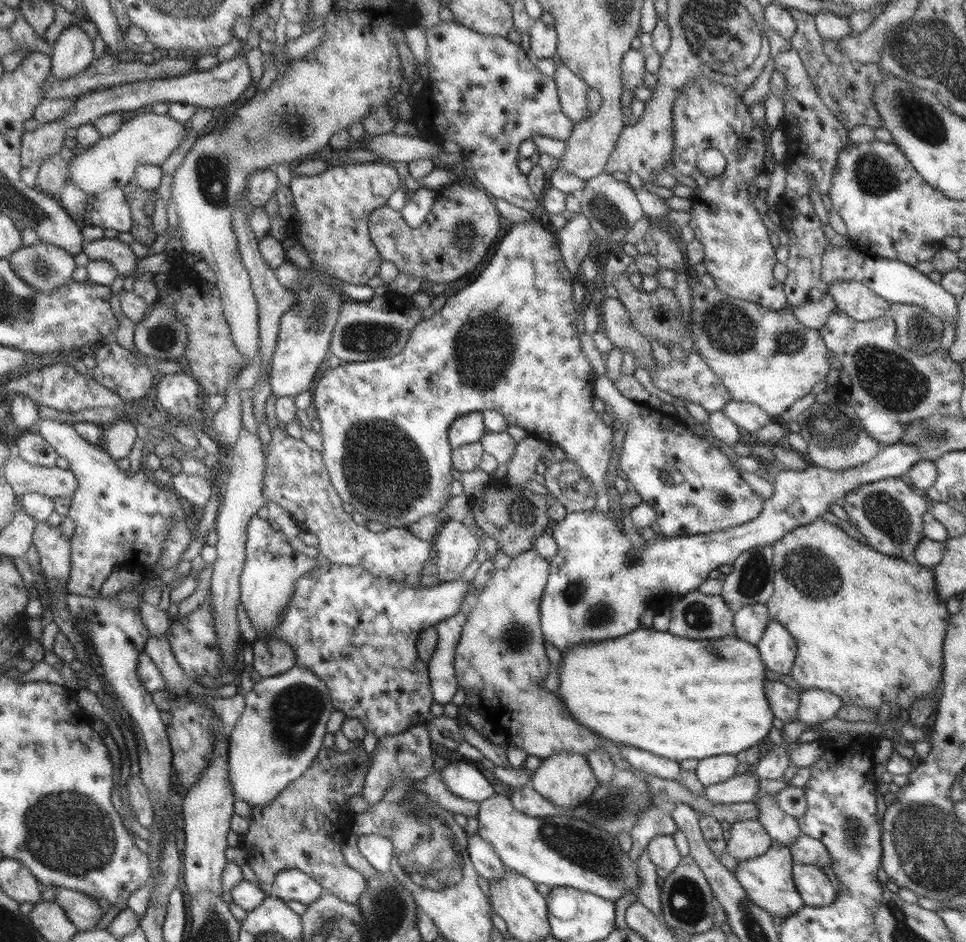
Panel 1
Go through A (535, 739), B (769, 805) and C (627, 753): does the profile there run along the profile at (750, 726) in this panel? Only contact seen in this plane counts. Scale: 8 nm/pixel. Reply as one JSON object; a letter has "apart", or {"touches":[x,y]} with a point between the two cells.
{"A":{"touches":[575,719]},"B":"apart","C":{"touches":[649,751]}}

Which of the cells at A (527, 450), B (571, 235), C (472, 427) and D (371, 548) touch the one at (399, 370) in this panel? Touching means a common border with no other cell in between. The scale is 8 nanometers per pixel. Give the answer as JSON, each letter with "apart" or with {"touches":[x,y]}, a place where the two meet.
{"A":{"touches":[538,439]},"B":{"touches":[564,264]},"C":{"touches":[452,421]},"D":{"touches":[328,478]}}

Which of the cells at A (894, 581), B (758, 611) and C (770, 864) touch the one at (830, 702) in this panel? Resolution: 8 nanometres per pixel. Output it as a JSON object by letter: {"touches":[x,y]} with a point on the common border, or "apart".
{"A":{"touches":[828,691]},"B":"apart","C":"apart"}

